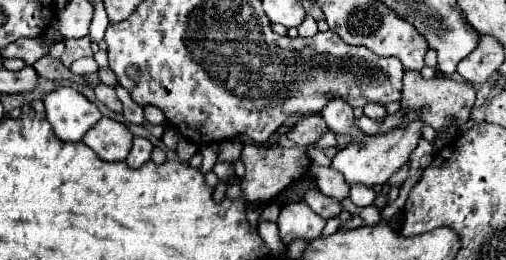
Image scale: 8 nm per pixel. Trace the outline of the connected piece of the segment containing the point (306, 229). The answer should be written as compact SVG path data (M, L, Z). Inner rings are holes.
M296 201L286 207L282 207L277 219L279 236L284 243L290 243L294 239L314 239L324 229L324 219L320 219L312 209L306 205L306 201Z

